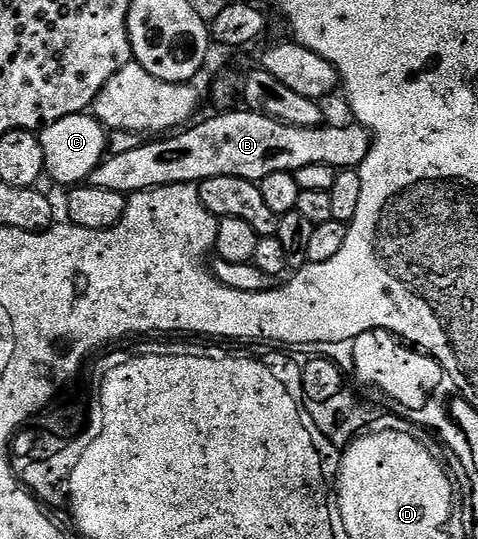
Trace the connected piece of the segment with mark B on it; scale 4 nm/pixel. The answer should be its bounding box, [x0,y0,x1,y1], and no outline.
[89,108,372,196]

